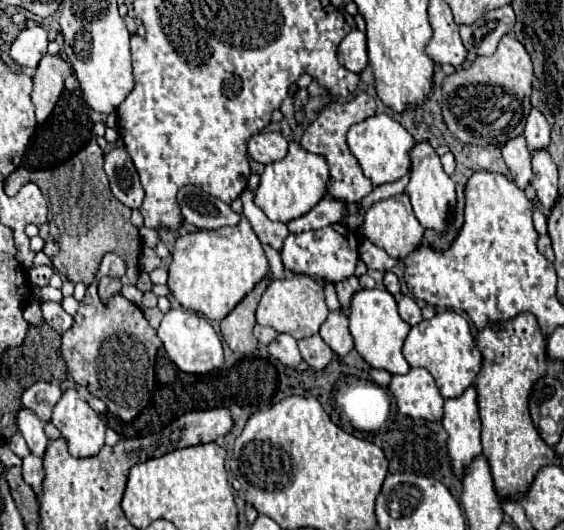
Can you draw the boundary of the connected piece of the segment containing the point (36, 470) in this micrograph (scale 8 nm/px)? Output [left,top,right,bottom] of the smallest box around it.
[23,455,43,495]

